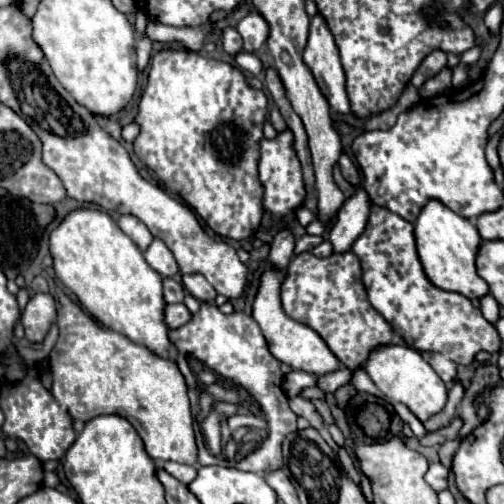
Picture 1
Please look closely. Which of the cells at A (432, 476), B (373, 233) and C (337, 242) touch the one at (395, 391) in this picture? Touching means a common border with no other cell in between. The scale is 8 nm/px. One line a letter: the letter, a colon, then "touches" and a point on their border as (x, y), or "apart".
A: apart
B: touches (413, 347)
C: apart

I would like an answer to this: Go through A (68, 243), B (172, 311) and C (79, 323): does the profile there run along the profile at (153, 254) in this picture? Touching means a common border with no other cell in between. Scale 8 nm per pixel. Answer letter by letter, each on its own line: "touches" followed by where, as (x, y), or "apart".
A: touches (150, 266)
B: apart
C: apart

